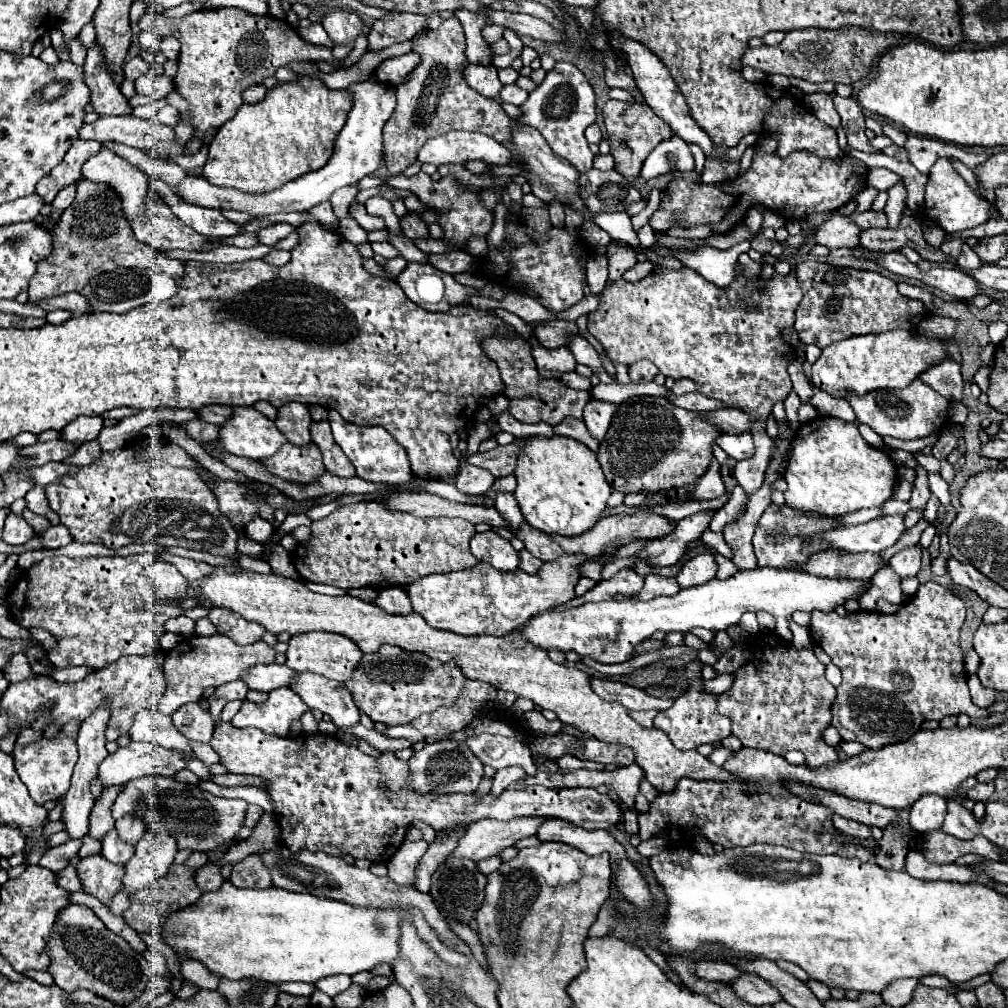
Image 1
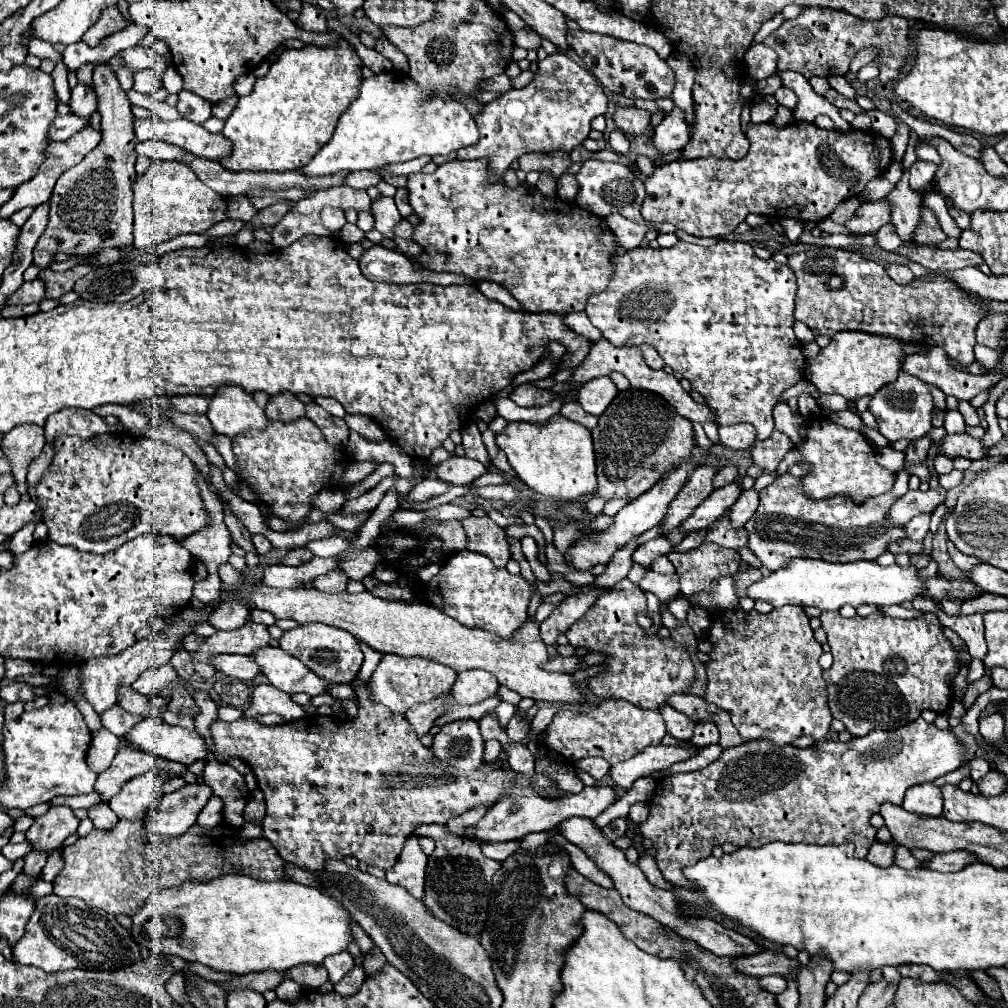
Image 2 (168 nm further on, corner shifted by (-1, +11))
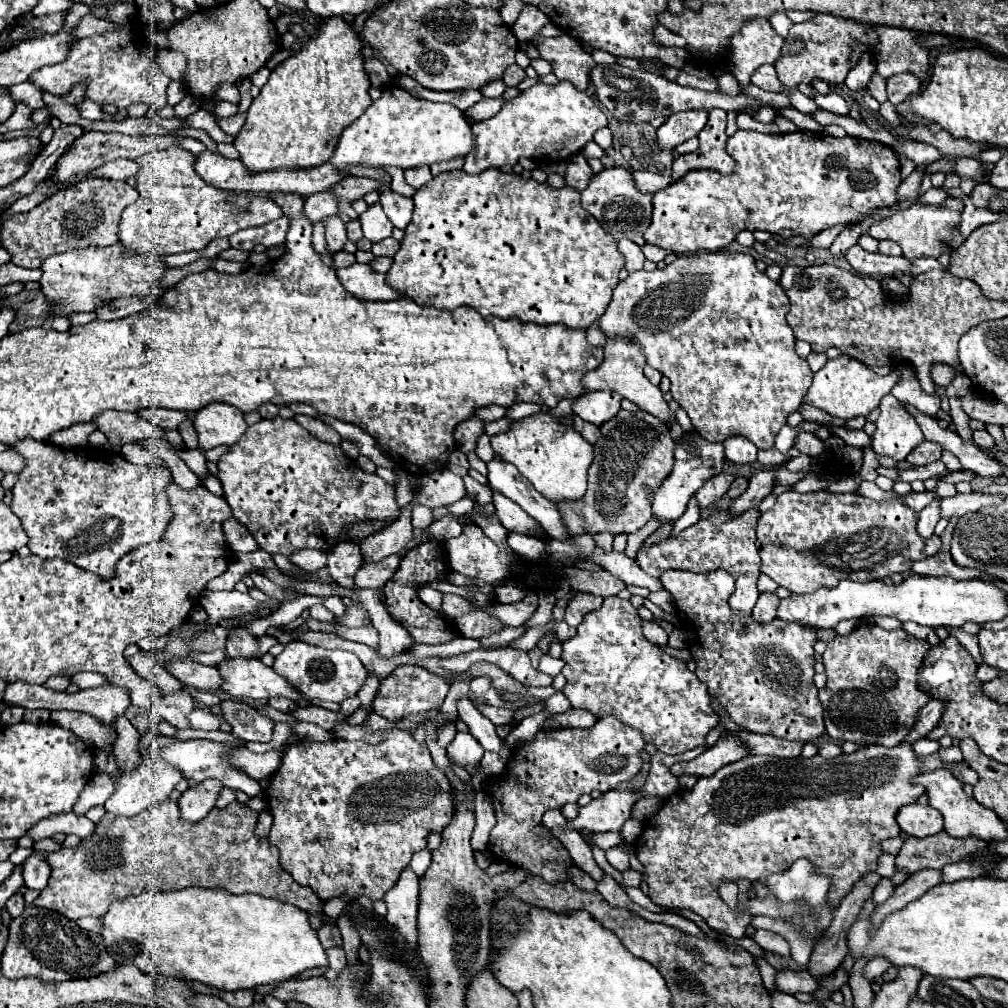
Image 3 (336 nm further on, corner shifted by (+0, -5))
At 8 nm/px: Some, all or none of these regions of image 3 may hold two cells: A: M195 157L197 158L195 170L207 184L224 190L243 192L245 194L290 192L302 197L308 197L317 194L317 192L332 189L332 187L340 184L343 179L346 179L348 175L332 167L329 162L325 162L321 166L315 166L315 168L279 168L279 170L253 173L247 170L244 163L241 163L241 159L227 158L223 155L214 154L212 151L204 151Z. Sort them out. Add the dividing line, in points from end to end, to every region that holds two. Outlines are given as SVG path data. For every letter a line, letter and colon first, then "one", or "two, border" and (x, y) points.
A: one

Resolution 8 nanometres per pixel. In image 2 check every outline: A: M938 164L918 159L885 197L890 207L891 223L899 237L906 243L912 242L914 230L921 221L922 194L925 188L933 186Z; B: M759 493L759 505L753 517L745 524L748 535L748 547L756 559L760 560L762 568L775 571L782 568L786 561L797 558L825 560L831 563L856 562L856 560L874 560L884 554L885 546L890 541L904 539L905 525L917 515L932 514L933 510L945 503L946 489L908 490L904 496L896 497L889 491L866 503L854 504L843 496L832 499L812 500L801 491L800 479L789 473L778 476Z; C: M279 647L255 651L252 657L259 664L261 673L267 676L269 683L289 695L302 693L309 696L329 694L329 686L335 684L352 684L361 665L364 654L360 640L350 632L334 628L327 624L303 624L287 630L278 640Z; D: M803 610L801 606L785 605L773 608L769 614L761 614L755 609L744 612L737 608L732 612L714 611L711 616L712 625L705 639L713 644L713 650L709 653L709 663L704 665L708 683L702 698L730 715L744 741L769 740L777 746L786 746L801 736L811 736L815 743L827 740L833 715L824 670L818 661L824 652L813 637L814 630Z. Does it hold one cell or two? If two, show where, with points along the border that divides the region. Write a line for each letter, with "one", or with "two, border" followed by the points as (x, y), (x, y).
A: two, border (908, 170), (908, 184), (912, 189), (920, 193)
B: two, border (896, 497), (887, 509), (884, 518), (890, 525), (903, 527)
C: two, border (277, 647), (298, 657), (310, 669), (332, 682)
D: one

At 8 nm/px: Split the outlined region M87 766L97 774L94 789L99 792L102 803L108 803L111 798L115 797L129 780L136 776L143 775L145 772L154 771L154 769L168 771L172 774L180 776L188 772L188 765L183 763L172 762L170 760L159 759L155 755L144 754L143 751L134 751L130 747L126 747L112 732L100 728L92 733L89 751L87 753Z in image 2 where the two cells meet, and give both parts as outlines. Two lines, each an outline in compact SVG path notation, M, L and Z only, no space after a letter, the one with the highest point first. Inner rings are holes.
M104 727L94 731L87 753L87 766L95 774L101 774L111 766L121 744L120 737L115 736Z
M122 743L111 766L97 775L95 792L99 792L102 803L108 803L129 780L145 772L154 771L154 769L180 776L188 772L188 765L159 759L155 755L144 754L143 751L134 751Z

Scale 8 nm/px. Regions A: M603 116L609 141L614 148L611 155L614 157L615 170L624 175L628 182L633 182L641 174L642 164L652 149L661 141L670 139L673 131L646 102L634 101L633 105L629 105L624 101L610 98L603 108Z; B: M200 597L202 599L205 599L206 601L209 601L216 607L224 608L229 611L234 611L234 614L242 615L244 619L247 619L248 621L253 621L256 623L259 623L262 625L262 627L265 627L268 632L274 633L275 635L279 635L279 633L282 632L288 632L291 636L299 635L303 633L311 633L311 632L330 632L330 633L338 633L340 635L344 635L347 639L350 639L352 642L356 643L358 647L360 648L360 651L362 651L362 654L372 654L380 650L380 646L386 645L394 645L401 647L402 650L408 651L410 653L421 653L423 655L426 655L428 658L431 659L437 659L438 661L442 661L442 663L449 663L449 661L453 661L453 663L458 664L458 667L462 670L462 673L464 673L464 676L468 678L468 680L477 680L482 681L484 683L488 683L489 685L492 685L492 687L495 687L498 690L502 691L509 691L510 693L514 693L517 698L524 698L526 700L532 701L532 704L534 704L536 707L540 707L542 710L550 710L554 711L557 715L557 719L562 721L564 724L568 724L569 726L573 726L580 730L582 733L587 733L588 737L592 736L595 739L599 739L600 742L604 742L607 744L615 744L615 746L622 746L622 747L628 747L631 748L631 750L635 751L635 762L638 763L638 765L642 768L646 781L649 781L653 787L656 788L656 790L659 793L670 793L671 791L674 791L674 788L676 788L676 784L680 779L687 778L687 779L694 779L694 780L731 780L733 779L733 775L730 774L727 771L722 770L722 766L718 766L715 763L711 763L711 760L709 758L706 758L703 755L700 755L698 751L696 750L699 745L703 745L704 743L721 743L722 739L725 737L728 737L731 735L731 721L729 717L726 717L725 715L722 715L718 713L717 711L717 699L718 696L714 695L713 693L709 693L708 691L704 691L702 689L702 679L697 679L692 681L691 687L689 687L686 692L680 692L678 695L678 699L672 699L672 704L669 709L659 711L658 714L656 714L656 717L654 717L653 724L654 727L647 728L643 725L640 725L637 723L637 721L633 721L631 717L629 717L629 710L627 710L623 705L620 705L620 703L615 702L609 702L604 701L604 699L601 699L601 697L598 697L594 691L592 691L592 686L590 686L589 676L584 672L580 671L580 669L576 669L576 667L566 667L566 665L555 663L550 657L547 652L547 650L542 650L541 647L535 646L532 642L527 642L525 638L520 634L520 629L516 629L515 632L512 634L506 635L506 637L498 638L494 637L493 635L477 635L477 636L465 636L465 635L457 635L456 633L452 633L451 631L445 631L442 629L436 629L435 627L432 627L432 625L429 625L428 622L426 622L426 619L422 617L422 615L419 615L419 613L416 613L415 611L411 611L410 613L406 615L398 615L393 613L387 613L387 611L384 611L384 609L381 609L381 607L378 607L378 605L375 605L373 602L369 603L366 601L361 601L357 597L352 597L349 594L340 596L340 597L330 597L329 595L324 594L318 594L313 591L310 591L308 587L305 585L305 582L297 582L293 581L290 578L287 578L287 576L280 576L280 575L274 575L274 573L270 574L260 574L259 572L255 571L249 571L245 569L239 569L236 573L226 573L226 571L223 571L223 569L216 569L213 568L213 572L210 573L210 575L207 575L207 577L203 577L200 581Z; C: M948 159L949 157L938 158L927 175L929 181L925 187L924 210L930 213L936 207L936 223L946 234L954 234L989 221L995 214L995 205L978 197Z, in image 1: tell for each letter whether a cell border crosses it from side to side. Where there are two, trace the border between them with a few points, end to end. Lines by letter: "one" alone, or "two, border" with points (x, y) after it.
A: one
B: two, border (654, 728), (661, 730), (677, 748), (681, 750), (695, 750)
C: one

